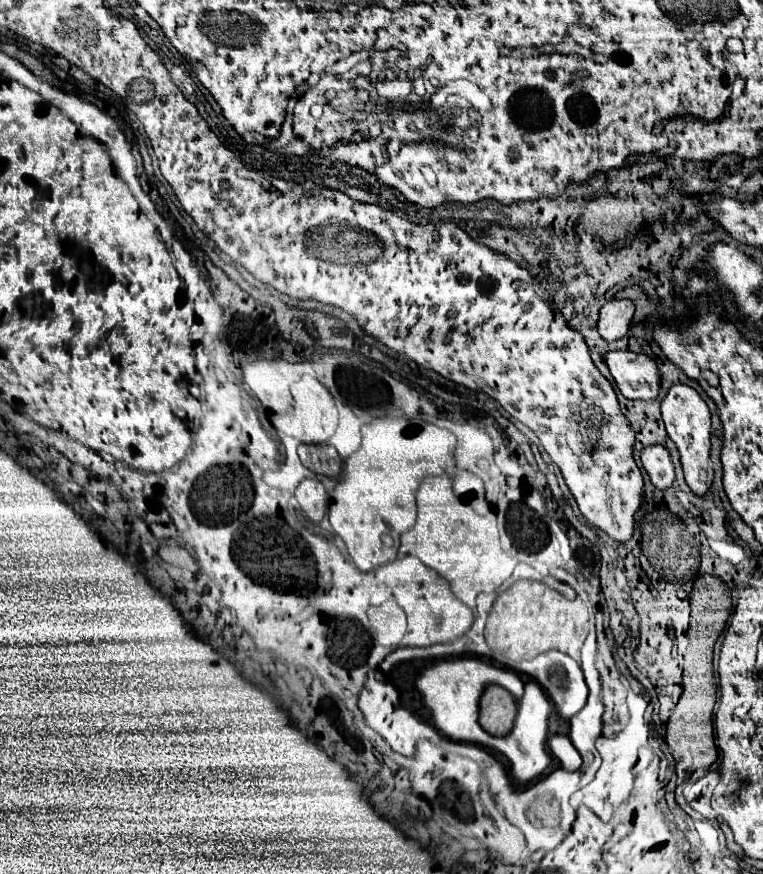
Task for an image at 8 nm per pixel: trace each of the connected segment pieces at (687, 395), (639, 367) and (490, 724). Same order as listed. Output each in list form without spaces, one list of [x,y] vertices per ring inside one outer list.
[[[673,385],[667,393],[667,397],[661,401],[661,413],[663,421],[667,427],[669,437],[675,441],[679,453],[681,453],[681,463],[685,471],[685,481],[689,489],[697,497],[705,497],[707,491],[713,485],[713,467],[709,459],[709,449],[711,449],[711,413],[703,397],[689,385]]]
[[[633,351],[607,353],[607,367],[627,399],[655,399],[661,385],[661,373],[649,355]]]
[[[487,685],[479,701],[479,725],[489,735],[507,735],[517,713],[515,699],[499,685]]]

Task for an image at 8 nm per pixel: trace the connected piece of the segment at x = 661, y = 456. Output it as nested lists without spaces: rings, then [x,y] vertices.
[[[653,445],[653,447],[643,449],[641,463],[657,489],[661,491],[669,489],[671,483],[675,481],[675,467],[671,463],[669,451],[665,445]]]

